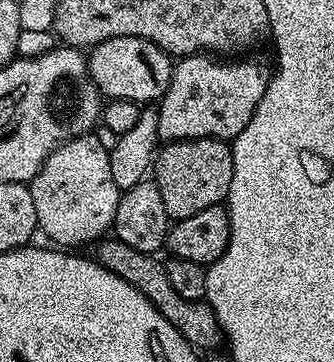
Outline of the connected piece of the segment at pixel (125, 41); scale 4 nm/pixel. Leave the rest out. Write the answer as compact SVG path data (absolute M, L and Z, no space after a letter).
M123 35L107 39L88 50L89 74L106 98L138 103L157 103L171 83L174 58L142 37Z

